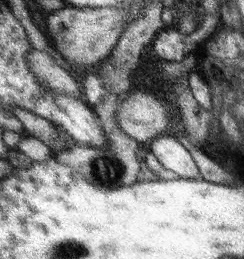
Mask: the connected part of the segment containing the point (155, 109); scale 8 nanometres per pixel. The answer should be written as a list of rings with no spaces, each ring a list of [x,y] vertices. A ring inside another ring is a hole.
[[[146,90],[130,91],[121,99],[116,109],[116,122],[138,142],[169,134],[172,128],[164,99]]]

